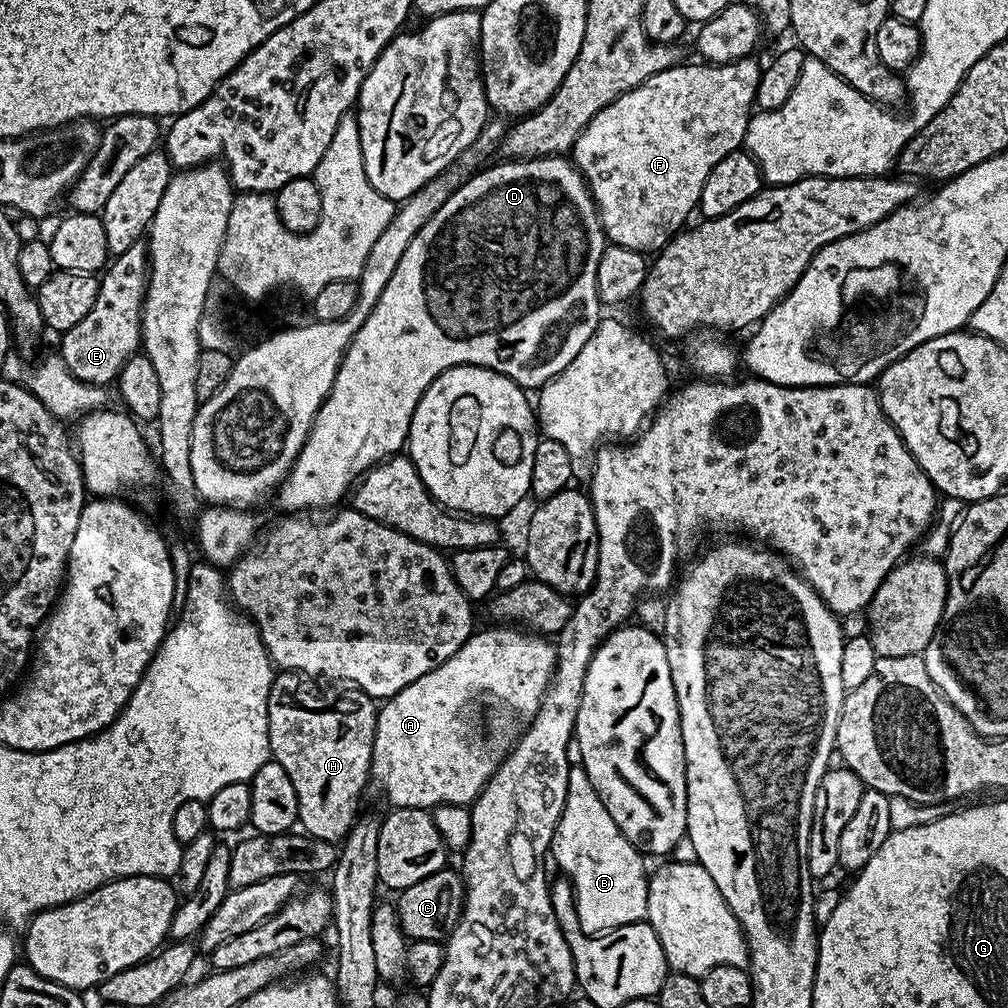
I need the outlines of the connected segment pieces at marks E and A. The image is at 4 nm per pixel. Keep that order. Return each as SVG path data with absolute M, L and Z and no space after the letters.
M148 245L130 246L126 254L115 257L100 276L98 299L78 326L59 337L58 355L64 359L70 374L84 384L108 386L115 381L126 362L142 348L142 314L148 289Z
M492 626L496 628L484 628L473 631L468 641L454 653L442 666L430 670L430 674L422 674L418 682L410 682L398 694L387 697L379 705L376 713L376 733L372 743L372 770L370 773L373 781L380 783L384 796L389 800L392 808L427 808L429 810L438 807L440 804L463 804L471 805L473 800L486 786L486 782L496 773L497 766L504 761L504 757L510 751L509 741L504 741L504 736L515 737L521 726L531 724L534 714L540 708L542 698L546 694L548 684L552 680L552 671L556 669L556 644L551 639L540 634L533 634L520 626Z

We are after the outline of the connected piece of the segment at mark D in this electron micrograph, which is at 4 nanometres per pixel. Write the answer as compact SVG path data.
M543 156L537 160L504 160L499 162L493 168L485 167L483 170L477 171L475 174L469 175L464 183L452 193L451 198L442 206L442 210L438 210L438 214L434 214L434 218L430 218L430 222L426 222L426 226L422 226L422 230L418 230L418 234L414 238L414 242L410 242L410 246L406 246L406 254L402 254L402 262L398 262L398 270L394 270L394 278L390 278L390 282L386 282L386 290L382 290L382 298L378 298L378 306L374 306L374 310L370 314L370 318L366 318L366 322L362 322L362 326L358 330L358 334L354 334L354 338L350 342L350 346L344 351L342 362L338 366L338 374L334 378L334 382L330 386L330 390L326 394L326 398L322 402L322 406L318 410L318 414L312 419L312 425L308 431L306 442L302 446L302 450L298 454L298 458L292 464L291 470L288 471L288 476L281 482L279 488L274 493L274 500L284 507L283 511L288 514L300 514L305 510L312 510L308 508L328 508L332 510L337 507L336 504L340 499L347 497L351 493L355 483L374 467L375 464L380 464L383 460L388 459L389 456L395 456L407 445L408 431L410 430L410 422L414 410L418 406L418 402L422 398L422 394L439 376L446 370L458 367L459 364L473 364L479 368L489 368L495 372L500 372L503 376L509 376L513 382L520 385L525 390L539 389L548 381L555 379L560 372L566 370L570 362L574 361L575 356L585 346L587 340L595 332L595 328L599 326L602 317L602 305L600 302L600 295L596 292L596 275L598 274L598 258L602 258L604 249L606 247L606 237L604 234L604 227L600 224L600 213L596 210L596 203L592 200L592 191L589 190L588 185L580 171L572 163L571 159L564 156Z

